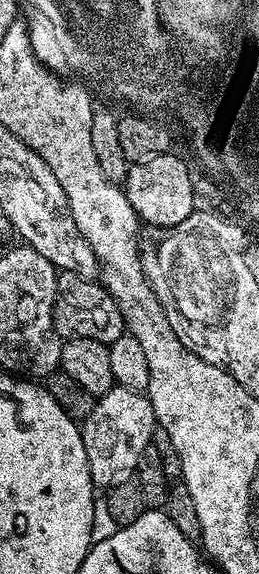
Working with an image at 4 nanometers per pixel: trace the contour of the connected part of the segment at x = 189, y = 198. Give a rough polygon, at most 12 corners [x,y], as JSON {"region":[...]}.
{"region":[[173,153],[127,168],[122,190],[141,224],[192,215],[192,172]]}

